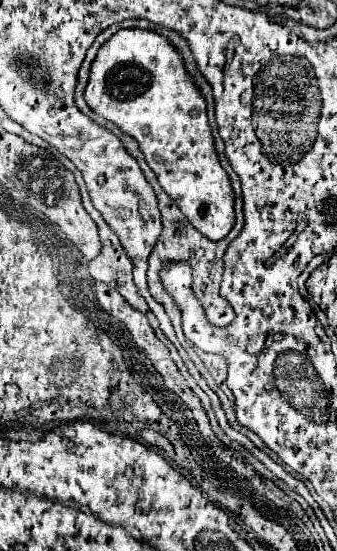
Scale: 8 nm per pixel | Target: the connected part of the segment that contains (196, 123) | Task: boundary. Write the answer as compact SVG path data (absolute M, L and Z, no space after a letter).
M120 29L116 35L112 35L98 49L98 55L90 67L84 99L96 115L118 125L126 135L138 141L140 151L144 153L150 169L156 173L162 189L178 203L186 219L204 237L220 241L228 235L234 225L234 191L214 149L206 119L206 101L186 73L182 57L164 37L146 29Z

